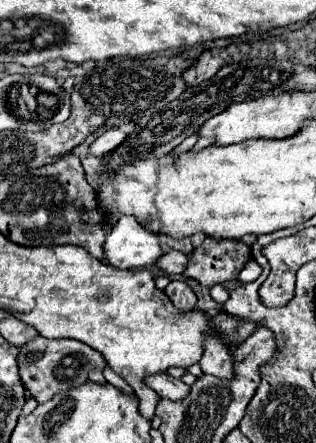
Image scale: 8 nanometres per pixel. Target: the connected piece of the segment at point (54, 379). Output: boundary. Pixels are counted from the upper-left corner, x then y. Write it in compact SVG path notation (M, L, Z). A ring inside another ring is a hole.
M38 336L36 340L20 346L20 356L18 356L18 366L20 366L20 376L30 390L30 394L42 404L50 400L54 394L68 390L72 384L82 384L88 380L90 370L102 370L106 366L106 360L96 352L94 348L88 348L86 344L80 344L78 340L48 340L44 336Z

